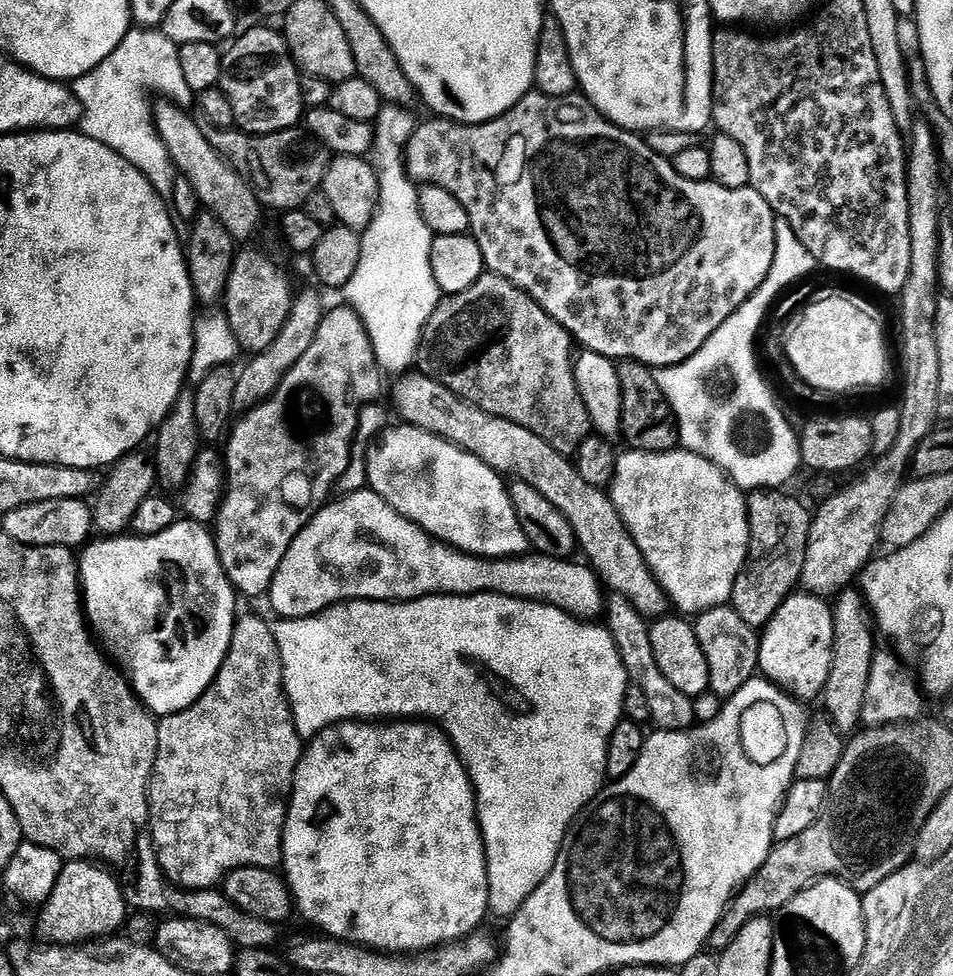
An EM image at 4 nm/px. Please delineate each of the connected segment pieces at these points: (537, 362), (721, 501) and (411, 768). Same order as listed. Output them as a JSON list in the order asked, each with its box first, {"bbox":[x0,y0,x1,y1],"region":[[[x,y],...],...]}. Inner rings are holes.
[{"bbox":[415,274,592,454],"region":[[[485,274],[470,286],[470,290],[459,292],[453,296],[444,296],[437,304],[435,310],[432,311],[432,317],[425,322],[424,328],[420,332],[420,345],[416,348],[415,367],[418,369],[419,375],[428,376],[431,380],[438,381],[442,386],[450,389],[459,400],[465,400],[467,404],[473,404],[475,408],[481,408],[486,414],[497,416],[506,422],[514,422],[518,426],[538,434],[547,444],[552,444],[554,450],[572,454],[580,447],[580,443],[590,435],[590,429],[592,428],[586,410],[586,402],[582,402],[580,391],[576,385],[576,365],[572,348],[574,349],[574,341],[571,334],[557,320],[550,318],[550,314],[546,314],[546,310],[542,310],[540,303],[530,294],[526,294],[506,278]]]},{"bbox":[610,450,750,614],"region":[[[628,450],[625,456],[621,455],[616,461],[616,472],[612,475],[610,495],[626,530],[634,538],[638,550],[642,550],[644,561],[648,569],[655,574],[657,582],[664,588],[664,592],[673,605],[681,608],[679,611],[699,614],[711,608],[725,607],[732,599],[732,590],[738,574],[744,571],[749,563],[750,557],[748,547],[750,546],[750,522],[748,521],[748,502],[745,493],[737,484],[731,480],[726,473],[720,469],[712,460],[702,458],[698,454],[687,450],[673,450],[671,452],[641,452],[639,450]]]},{"bbox":[282,718,490,954],"region":[[[400,718],[395,722],[341,722],[320,729],[307,741],[296,764],[296,775],[292,777],[290,795],[286,800],[283,850],[282,875],[292,893],[295,911],[301,912],[314,927],[321,928],[324,931],[321,933],[349,944],[365,944],[368,948],[393,954],[422,952],[479,929],[484,915],[490,912],[488,867],[480,822],[476,819],[476,792],[451,740],[443,728],[432,722]]]}]

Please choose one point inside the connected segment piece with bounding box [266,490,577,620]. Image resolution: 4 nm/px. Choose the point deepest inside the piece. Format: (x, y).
(359, 548)

